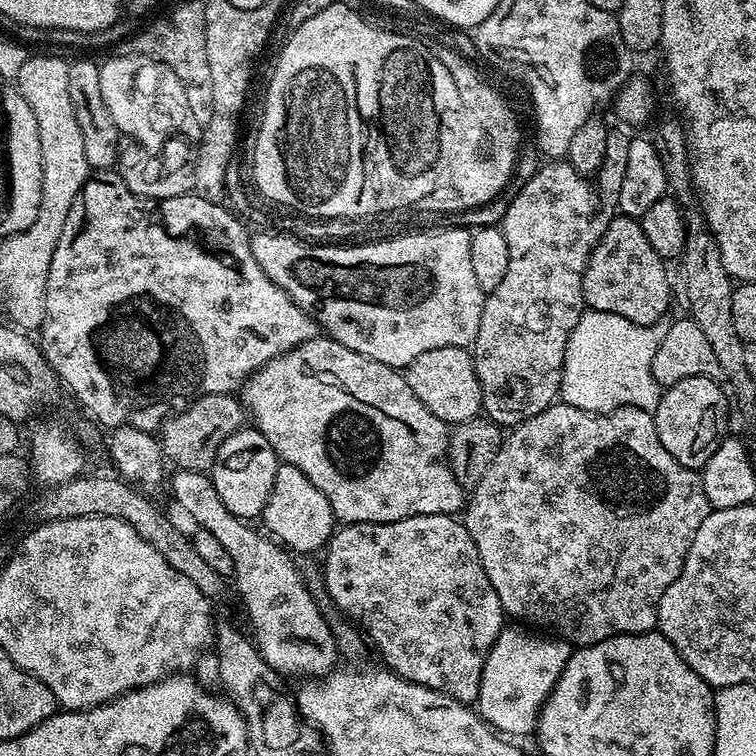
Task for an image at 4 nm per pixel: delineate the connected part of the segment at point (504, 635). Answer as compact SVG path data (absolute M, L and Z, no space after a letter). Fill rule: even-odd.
M506 626L498 634L494 646L484 663L478 712L485 724L508 738L531 737L536 731L540 708L552 692L560 677L570 652L556 638L547 640L547 635L531 636L523 627ZM516 627L516 628L512 628ZM564 647L564 648L560 648Z

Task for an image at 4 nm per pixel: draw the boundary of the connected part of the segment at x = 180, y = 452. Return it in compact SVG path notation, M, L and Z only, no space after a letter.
M210 393L204 396L198 396L192 400L187 406L179 409L175 414L168 416L161 423L158 429L158 439L160 441L160 449L164 452L165 461L176 463L177 469L186 472L202 472L207 473L211 469L214 458L218 452L218 446L222 446L222 442L226 442L226 438L230 438L230 434L234 434L238 429L245 427L246 409L235 395L226 393Z

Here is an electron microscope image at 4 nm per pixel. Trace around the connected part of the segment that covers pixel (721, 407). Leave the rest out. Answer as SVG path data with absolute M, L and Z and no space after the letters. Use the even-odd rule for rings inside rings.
M695 376L694 378L682 378L682 382L663 389L654 413L658 438L662 442L662 446L666 446L666 450L670 450L670 454L674 454L674 458L678 458L678 462L682 462L682 466L697 470L703 469L710 454L714 454L714 450L718 450L718 446L726 438L727 432L724 431L728 428L728 404L730 408L730 400L725 389L723 387L720 389L720 386L717 381L705 376Z

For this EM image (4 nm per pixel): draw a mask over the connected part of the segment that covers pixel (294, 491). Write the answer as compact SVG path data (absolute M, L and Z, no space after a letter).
M283 462L277 463L274 486L262 513L263 520L263 527L281 545L298 552L316 552L319 548L321 551L334 535L334 517L326 494L322 494L322 490L302 474L302 470Z

